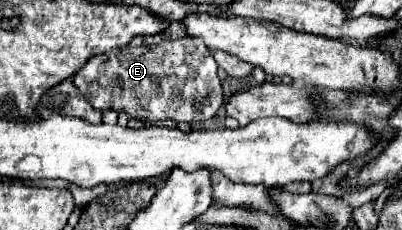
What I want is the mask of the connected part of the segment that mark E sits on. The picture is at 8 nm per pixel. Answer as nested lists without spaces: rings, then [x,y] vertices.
[[[181,38],[157,46],[117,48],[91,58],[75,76],[79,92],[99,110],[115,108],[143,124],[159,120],[203,122],[215,116],[223,104],[223,90],[217,78],[217,62],[201,40]]]

